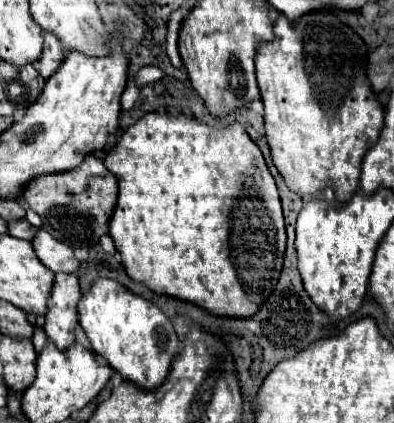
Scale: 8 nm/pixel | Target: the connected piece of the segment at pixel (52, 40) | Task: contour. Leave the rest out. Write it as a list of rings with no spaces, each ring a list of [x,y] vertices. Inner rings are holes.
[[[44,33],[44,49],[42,49],[42,57],[38,61],[34,61],[32,65],[36,67],[36,71],[42,73],[44,79],[50,77],[52,71],[58,69],[58,65],[62,63],[64,59],[64,49],[62,49],[62,43],[56,35],[52,33]]]

